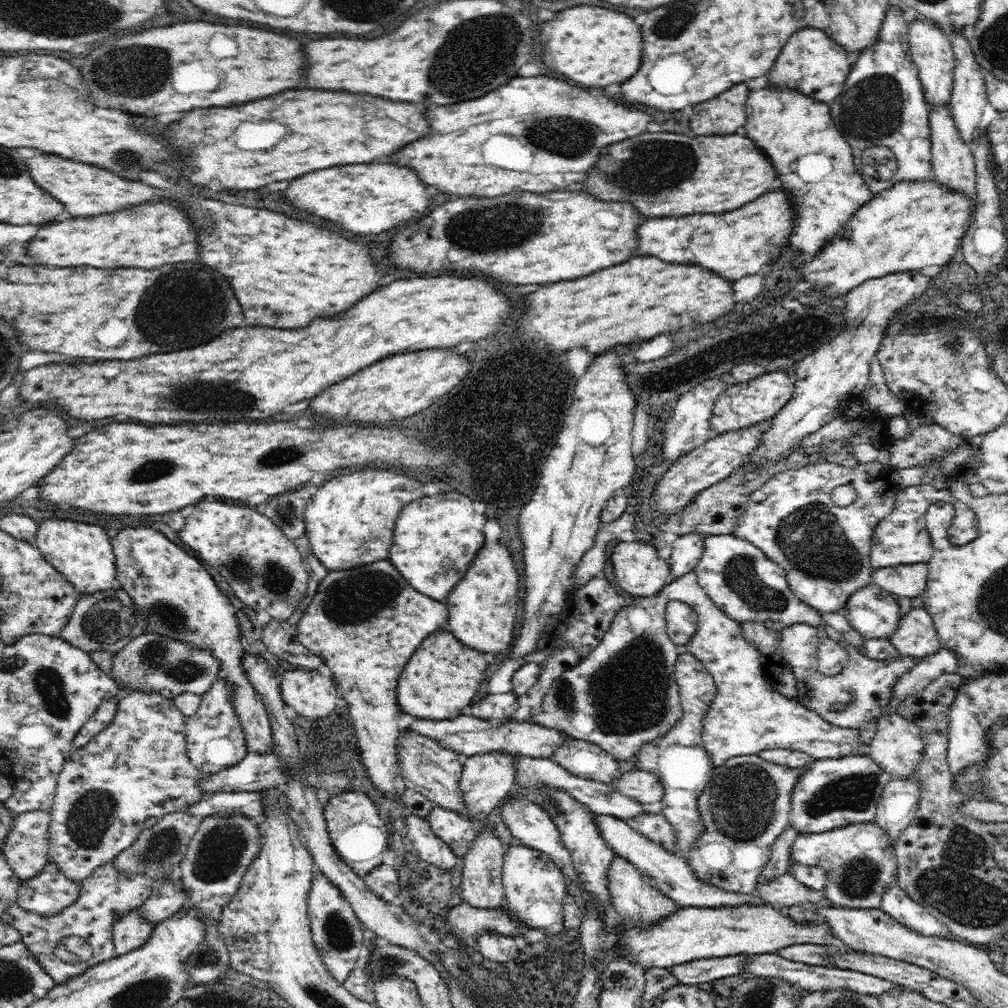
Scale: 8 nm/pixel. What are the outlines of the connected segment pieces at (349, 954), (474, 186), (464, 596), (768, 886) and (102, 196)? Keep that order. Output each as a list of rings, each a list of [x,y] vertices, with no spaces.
[[[323,873],[312,879],[307,901],[308,918],[311,920],[312,935],[320,958],[328,972],[339,983],[343,983],[354,968],[354,964],[358,960],[358,953],[364,945],[359,918],[355,915],[342,891],[334,886]]]
[[[546,76],[514,78],[480,100],[430,108],[428,120],[432,134],[396,152],[396,164],[414,168],[424,184],[456,196],[500,196],[516,190],[566,190],[570,184],[586,180],[586,172],[598,162],[602,148],[646,132],[652,122],[642,110],[610,100],[608,96],[592,98],[590,92],[580,88],[576,94],[576,86]]]
[[[501,540],[494,544],[486,542],[476,554],[464,580],[460,580],[460,584],[456,584],[456,588],[448,594],[450,630],[466,646],[480,652],[494,652],[494,655],[502,653],[512,642],[518,602],[518,573],[512,563],[510,550]]]
[[[789,872],[780,874],[772,880],[760,880],[756,889],[766,904],[776,908],[786,909],[798,902],[822,902],[825,891],[814,890],[798,882]]]
[[[32,156],[28,160],[30,174],[34,182],[44,188],[46,192],[60,200],[70,216],[96,216],[116,211],[124,211],[148,201],[166,198],[158,188],[145,185],[140,180],[128,180],[116,174],[90,164],[70,162],[64,158],[46,158],[46,156]]]

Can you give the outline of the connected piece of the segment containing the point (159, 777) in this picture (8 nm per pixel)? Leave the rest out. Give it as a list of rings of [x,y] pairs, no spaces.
[[[123,688],[118,712],[108,728],[99,732],[86,746],[74,749],[64,761],[57,779],[48,828],[48,862],[58,865],[68,879],[81,883],[100,865],[116,858],[132,846],[151,816],[160,818],[172,812],[184,812],[204,797],[200,789],[205,773],[200,772],[187,755],[185,717],[173,699],[150,690]]]

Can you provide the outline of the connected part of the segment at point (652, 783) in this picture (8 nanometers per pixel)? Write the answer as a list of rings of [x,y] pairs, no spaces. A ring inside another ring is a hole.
[[[629,767],[622,770],[619,779],[614,786],[620,795],[632,798],[640,804],[654,804],[663,800],[665,791],[657,774]]]

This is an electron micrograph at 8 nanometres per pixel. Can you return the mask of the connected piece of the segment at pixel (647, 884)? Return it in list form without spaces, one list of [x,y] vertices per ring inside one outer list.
[[[614,854],[610,868],[608,868],[608,890],[610,891],[611,906],[622,916],[624,923],[633,927],[648,927],[656,924],[674,910],[681,908],[671,898],[668,898],[654,882],[642,874],[631,862]]]

